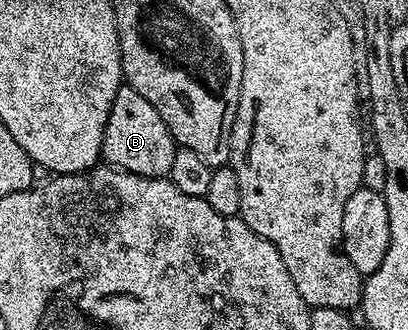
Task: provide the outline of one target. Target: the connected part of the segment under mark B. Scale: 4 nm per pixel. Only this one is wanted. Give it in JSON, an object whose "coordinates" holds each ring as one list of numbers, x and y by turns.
{"coordinates":[[120,85,105,123,102,160,106,164,123,169,126,173,136,173,146,177,167,177,169,167,173,167,176,144,171,138,169,127,157,115,153,103,142,95,137,95,130,85]]}

